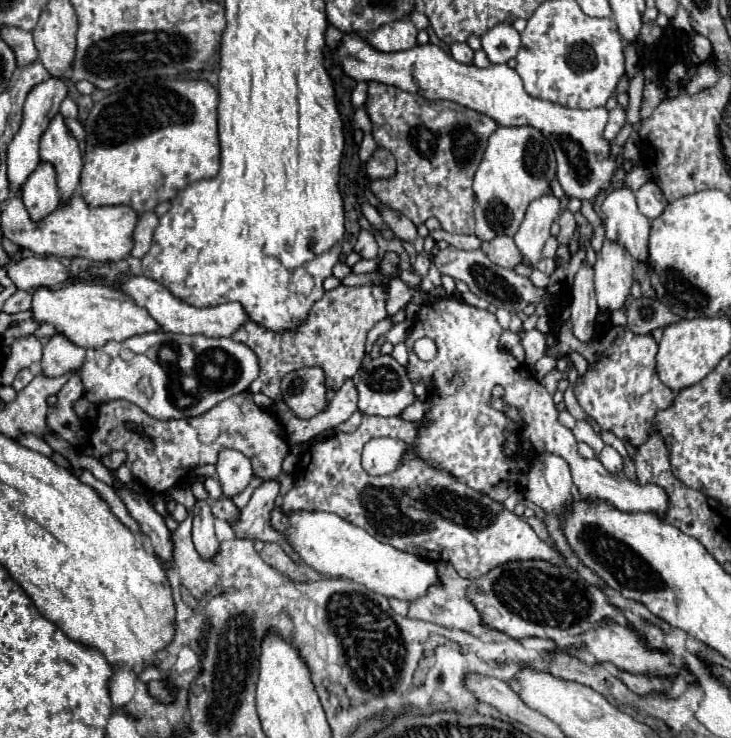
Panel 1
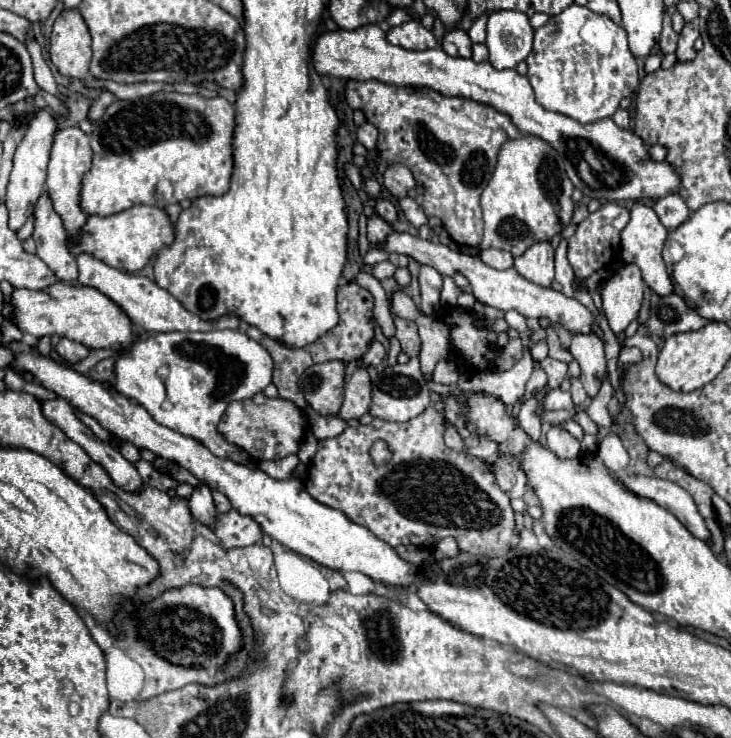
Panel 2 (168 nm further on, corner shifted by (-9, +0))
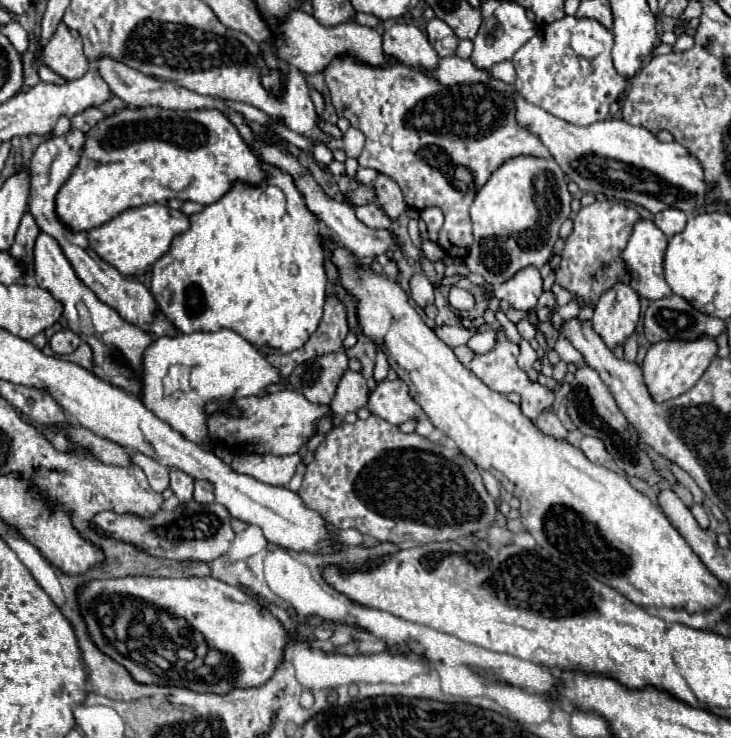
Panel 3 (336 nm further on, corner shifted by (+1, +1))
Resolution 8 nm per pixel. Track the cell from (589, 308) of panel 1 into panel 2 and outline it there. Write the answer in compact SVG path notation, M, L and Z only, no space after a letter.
M579 334L579 336L573 336L569 352L581 364L579 380L583 382L587 396L595 398L603 378L607 376L607 360L605 360L603 342L595 338L595 334Z

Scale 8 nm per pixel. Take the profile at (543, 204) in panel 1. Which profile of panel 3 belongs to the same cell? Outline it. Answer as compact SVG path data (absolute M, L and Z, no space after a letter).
M533 265L517 271L509 281L501 283L495 289L497 299L505 299L515 309L523 309L523 311L529 311L537 303L541 293L543 293L543 277L539 269Z

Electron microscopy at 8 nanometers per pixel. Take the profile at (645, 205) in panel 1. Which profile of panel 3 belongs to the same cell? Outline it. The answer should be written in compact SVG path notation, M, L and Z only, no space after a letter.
M665 209L661 213L655 215L655 225L667 235L667 237L673 237L677 233L681 233L685 229L685 223L687 223L687 215L679 209Z

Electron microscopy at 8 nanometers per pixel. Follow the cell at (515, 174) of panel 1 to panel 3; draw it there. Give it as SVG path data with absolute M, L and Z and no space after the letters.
M511 157L509 161L505 161L501 167L497 167L497 169L493 171L493 175L489 177L489 181L477 191L475 201L473 201L473 205L471 205L471 221L473 221L473 237L475 237L475 243L471 245L469 255L465 257L465 263L467 263L469 271L471 271L471 273L479 273L489 285L501 285L503 281L507 281L509 277L513 277L519 269L523 269L523 267L527 267L527 265L543 267L543 265L551 259L551 251L553 251L553 245L555 245L555 241L557 241L561 223L563 223L563 221L569 217L569 213L571 213L569 203L571 203L571 195L569 195L569 191L567 191L565 175L563 175L563 171L559 169L559 165L557 165L551 157L547 157L547 159L545 159L545 157Z

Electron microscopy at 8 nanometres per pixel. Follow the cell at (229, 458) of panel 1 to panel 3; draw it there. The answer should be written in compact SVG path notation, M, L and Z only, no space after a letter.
M221 329L215 333L181 333L175 337L157 337L143 353L143 389L139 399L143 405L155 415L161 417L161 421L169 423L171 429L181 433L185 439L193 443L211 443L209 431L207 431L207 413L205 405L217 399L239 399L239 397L249 397L257 395L263 391L269 383L279 381L279 371L265 361L265 357L249 343L245 341L239 333L231 329Z

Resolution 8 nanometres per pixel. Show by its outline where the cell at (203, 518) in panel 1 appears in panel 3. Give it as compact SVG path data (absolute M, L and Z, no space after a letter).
M171 471L171 489L177 495L179 503L193 499L193 479L183 471Z

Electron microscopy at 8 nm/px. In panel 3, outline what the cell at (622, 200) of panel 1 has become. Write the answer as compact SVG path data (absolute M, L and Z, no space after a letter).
M641 219L633 225L633 231L631 231L631 237L629 237L629 243L623 251L623 261L625 261L625 269L631 277L631 287L645 299L661 299L661 297L669 297L673 291L671 287L667 285L665 277L663 277L663 255L665 255L665 249L667 249L667 237L655 227L653 221L647 221L647 219Z

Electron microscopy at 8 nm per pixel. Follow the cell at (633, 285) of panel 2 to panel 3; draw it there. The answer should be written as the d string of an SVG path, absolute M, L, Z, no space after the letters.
M615 283L595 305L593 329L609 349L623 345L639 321L639 295L625 283Z

